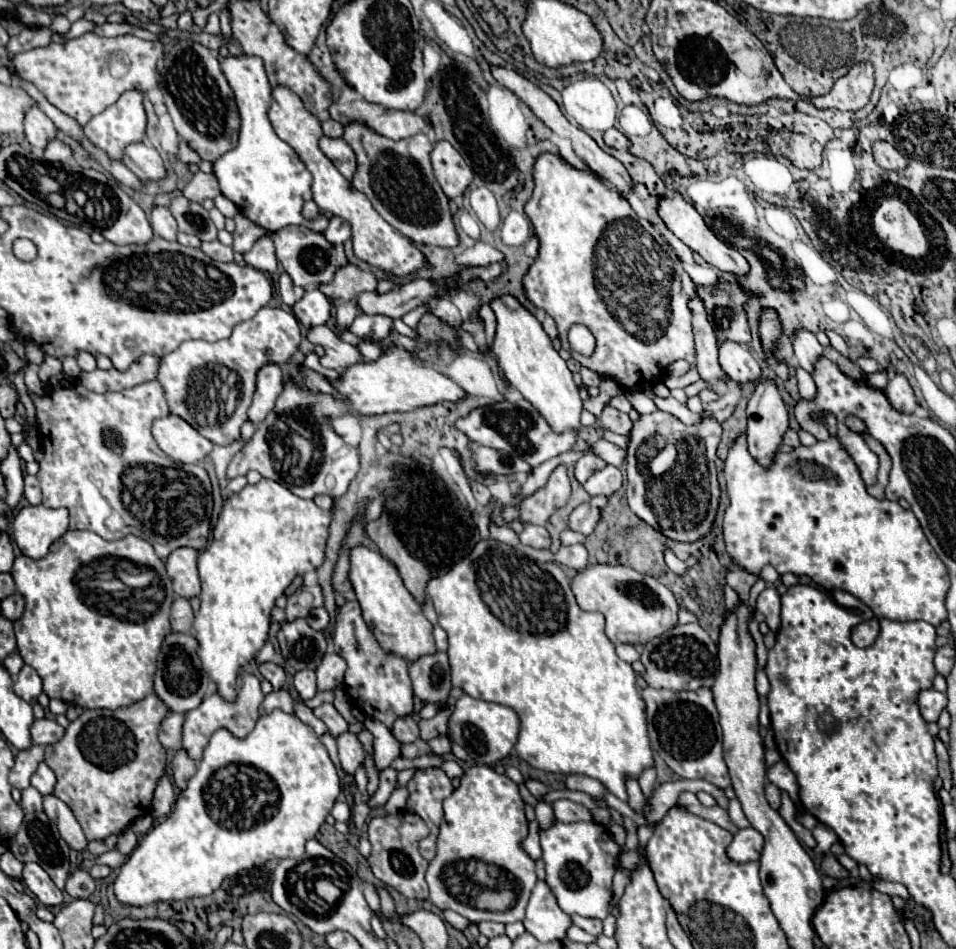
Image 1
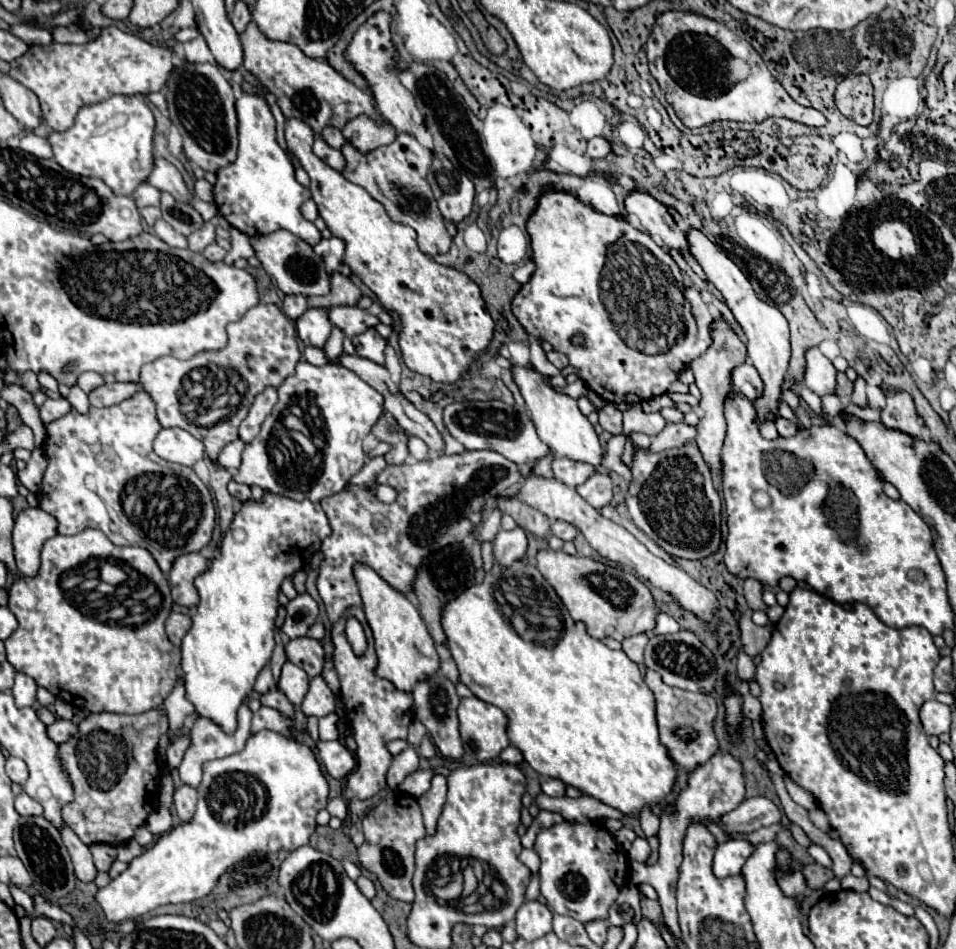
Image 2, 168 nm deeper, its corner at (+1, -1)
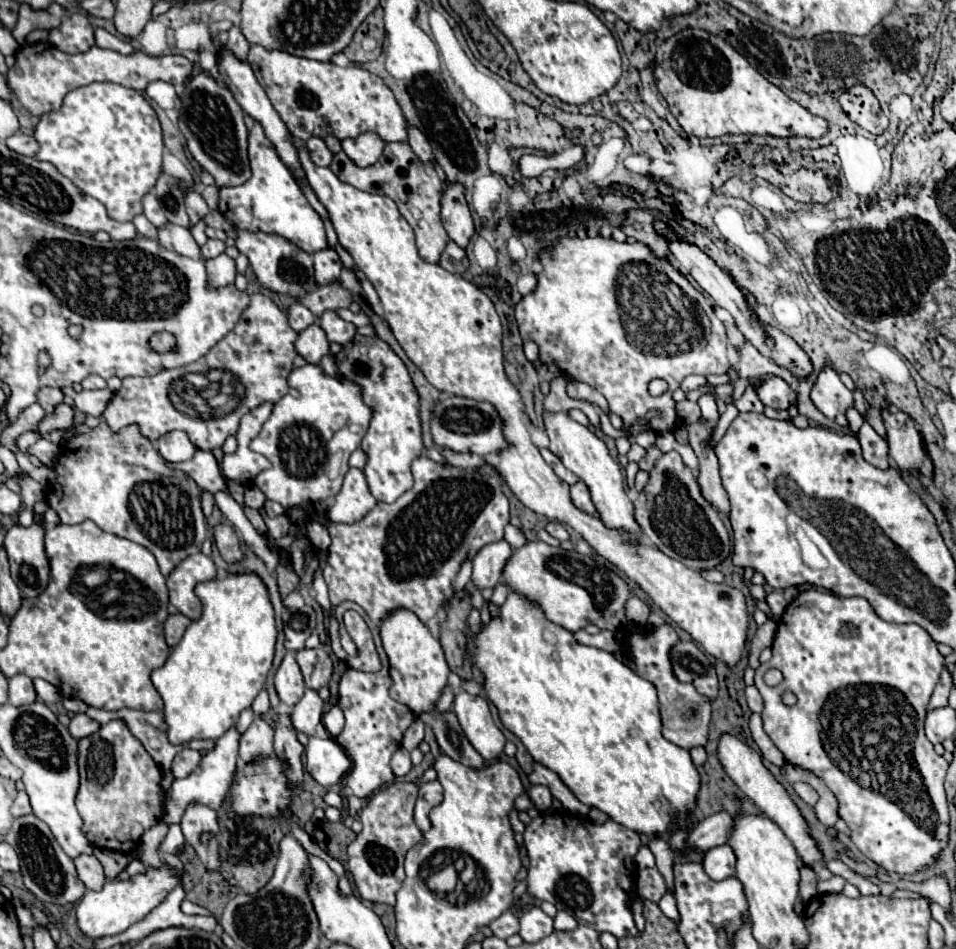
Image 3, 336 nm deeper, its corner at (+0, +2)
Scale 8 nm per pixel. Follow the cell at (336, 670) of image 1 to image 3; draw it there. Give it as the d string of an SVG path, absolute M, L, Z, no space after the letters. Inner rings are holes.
M306 689L304 697L294 705L290 723L296 733L312 737L316 733L316 725L322 721L322 713L324 713L324 701L316 691Z

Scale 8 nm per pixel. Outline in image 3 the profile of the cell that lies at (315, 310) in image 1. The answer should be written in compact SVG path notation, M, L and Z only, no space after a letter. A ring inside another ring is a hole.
M312 325L298 335L294 349L306 359L306 363L320 365L320 359L328 355L328 339L324 339L324 331L320 331L318 325Z

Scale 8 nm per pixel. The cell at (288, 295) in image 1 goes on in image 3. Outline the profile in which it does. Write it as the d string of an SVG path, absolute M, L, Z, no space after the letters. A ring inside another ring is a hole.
M294 303L294 305L288 309L288 321L290 321L290 327L292 327L296 333L302 333L306 327L314 325L314 315L312 315L302 303Z

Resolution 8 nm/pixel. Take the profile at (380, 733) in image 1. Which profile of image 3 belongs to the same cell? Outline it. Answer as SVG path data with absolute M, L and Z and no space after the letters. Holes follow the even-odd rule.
M416 719L404 733L404 739L402 739L402 747L412 751L420 745L420 741L424 739L424 723L420 719Z

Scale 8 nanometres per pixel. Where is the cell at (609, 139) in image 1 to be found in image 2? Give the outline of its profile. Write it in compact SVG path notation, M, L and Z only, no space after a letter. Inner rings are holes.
M597 136L597 138L591 138L591 140L587 142L587 152L585 152L585 156L597 160L597 158L605 158L611 150L613 150L611 142L609 142L607 138L603 138L603 136Z

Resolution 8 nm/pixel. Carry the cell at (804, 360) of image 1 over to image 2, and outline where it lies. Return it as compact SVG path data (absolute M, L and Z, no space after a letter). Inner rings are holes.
M817 346L807 348L805 352L805 386L811 388L817 396L835 392L835 366L831 360L821 354Z

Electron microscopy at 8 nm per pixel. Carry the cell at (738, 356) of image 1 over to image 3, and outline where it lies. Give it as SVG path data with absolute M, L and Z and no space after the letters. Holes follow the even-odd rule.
M770 377L766 383L762 383L762 387L758 389L758 397L772 409L788 409L790 405L798 403L798 393L794 391L794 387L778 377Z

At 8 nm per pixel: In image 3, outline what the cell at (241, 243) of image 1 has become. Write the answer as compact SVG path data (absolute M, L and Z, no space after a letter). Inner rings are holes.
M224 253L214 259L206 259L206 273L208 273L208 287L210 289L232 285L234 277L236 277L234 259L230 259Z

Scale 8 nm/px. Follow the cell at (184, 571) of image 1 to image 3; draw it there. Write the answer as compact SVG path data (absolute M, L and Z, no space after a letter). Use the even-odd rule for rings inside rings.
M204 553L190 555L184 559L168 577L168 589L170 589L170 603L186 617L200 619L202 615L202 603L194 593L196 583L200 581L212 581L216 579L216 565L210 557Z

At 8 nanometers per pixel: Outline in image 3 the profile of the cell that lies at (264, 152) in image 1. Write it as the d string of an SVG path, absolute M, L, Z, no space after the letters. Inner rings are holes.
M254 123L254 127L250 129L248 153L250 153L252 177L248 179L248 183L240 187L220 189L220 203L218 203L220 213L230 221L234 221L238 229L280 235L290 243L298 245L306 253L316 253L324 249L326 233L320 215L310 207L300 185L296 183L296 179L292 179L290 171L284 167L284 163L276 155L276 149L272 147L272 143L268 141L258 123Z

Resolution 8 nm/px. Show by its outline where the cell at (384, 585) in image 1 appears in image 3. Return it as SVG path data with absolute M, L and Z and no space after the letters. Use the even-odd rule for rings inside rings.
M406 609L394 611L392 615L388 615L388 619L382 621L380 637L382 637L384 649L390 659L390 675L394 681L390 695L396 701L410 707L414 715L432 711L436 707L444 687L448 685L448 675L450 675L440 641L434 639L432 633L428 631L428 627L424 623L420 623L420 619L416 619L416 615L412 615L412 611L406 611Z

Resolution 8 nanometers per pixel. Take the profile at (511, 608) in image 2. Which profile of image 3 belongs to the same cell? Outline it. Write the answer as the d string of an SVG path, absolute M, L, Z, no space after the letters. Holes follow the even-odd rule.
M508 595L506 603L500 607L500 617L492 619L486 627L482 627L482 631L476 635L476 639L468 637L468 653L474 659L476 667L482 669L486 675L484 689L486 689L486 695L490 697L490 701L498 707L502 725L508 731L512 731L526 745L528 753L532 755L532 759L536 763L542 763L544 767L554 771L562 779L562 783L574 793L574 797L578 797L584 805L596 807L596 809L604 811L612 821L616 821L640 835L648 835L648 837L654 837L654 835L658 837L658 835L666 833L670 829L672 821L686 819L688 813L694 809L696 795L700 791L700 775L698 775L696 767L692 765L690 753L662 737L656 687L652 683L648 683L646 679L642 679L640 675L636 675L630 667L626 667L622 661L618 661L612 653L576 643L576 639L572 637L570 631L566 631L564 627L556 627L554 623L548 623L548 619L544 619L544 613L538 607L532 607L532 603L524 603L524 599L520 599L520 595Z

